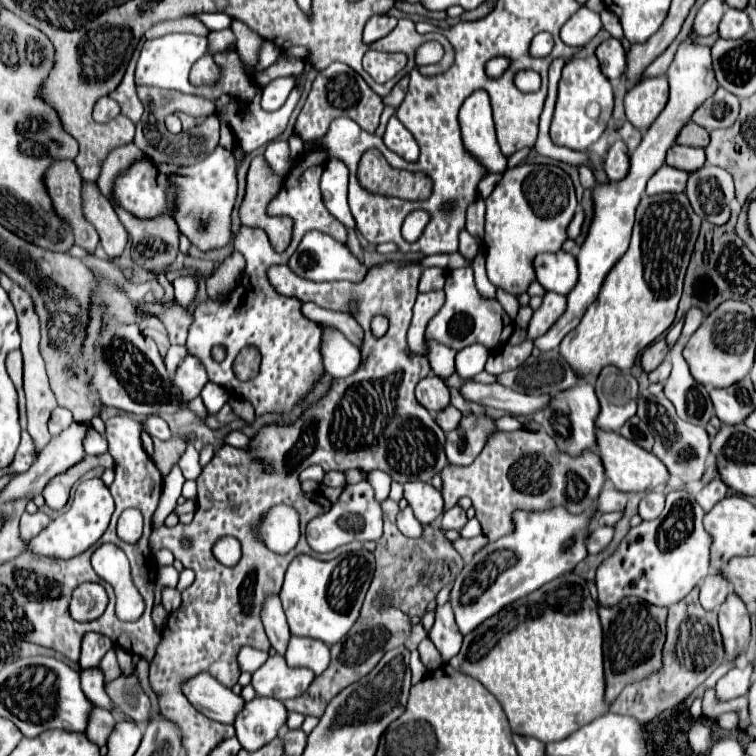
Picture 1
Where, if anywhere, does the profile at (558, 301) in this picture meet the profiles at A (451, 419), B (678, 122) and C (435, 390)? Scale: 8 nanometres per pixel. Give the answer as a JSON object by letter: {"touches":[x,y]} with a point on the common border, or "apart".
{"A":"apart","B":{"touches":[555,321]},"C":"apart"}

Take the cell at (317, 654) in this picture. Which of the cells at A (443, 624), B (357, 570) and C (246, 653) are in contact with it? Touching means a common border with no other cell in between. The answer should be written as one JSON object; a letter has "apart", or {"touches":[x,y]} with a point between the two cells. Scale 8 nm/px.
{"A":"apart","B":{"touches":[312,638]},"C":"apart"}

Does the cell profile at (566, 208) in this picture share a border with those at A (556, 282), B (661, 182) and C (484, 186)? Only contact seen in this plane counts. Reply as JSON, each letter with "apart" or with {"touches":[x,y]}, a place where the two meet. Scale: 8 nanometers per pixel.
{"A":{"touches":[535,259]},"B":"apart","C":{"touches":[494,186]}}

